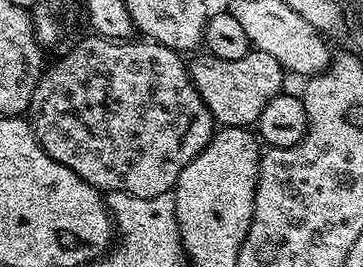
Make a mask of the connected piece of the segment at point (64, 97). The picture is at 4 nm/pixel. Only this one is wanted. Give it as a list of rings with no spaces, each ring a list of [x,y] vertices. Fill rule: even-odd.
[[[88,35],[70,53],[65,53],[53,66],[46,68],[39,80],[35,91],[31,95],[31,103],[27,110],[27,120],[33,127],[33,134],[37,137],[37,142],[63,167],[75,171],[79,179],[83,179],[93,189],[104,191],[105,193],[114,193],[123,191],[131,195],[140,197],[154,197],[170,192],[176,186],[179,175],[187,163],[195,159],[207,147],[209,140],[213,138],[215,132],[215,122],[213,115],[203,99],[196,86],[193,85],[193,79],[189,75],[189,65],[181,62],[182,54],[175,49],[169,49],[166,45],[161,45],[157,41],[148,39],[130,39],[127,41],[112,41],[106,37]]]

